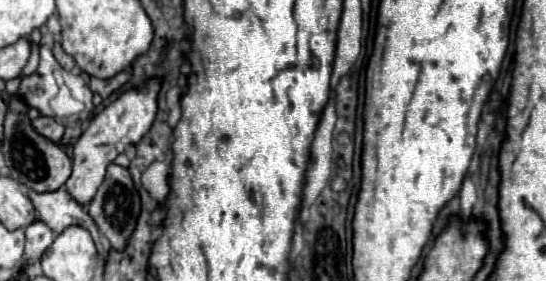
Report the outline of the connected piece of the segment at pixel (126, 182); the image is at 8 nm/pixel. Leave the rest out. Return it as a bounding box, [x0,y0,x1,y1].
[87,165,141,251]

